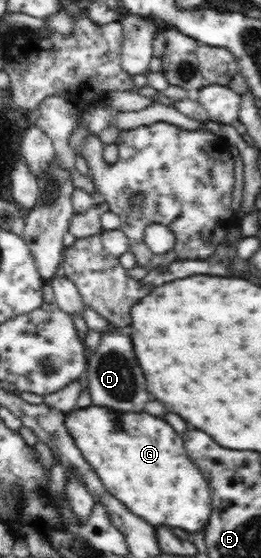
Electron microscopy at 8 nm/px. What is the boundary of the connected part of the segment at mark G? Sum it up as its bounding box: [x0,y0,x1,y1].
[64,403,211,533]

